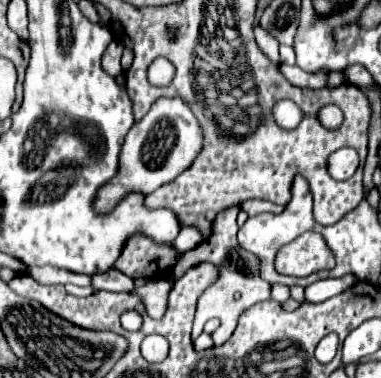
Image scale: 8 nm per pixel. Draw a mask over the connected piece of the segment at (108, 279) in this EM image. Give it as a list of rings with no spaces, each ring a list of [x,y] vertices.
[[[108,270],[92,276],[92,288],[94,290],[116,290],[116,292],[126,292],[132,290],[134,280],[124,276],[118,270]]]

